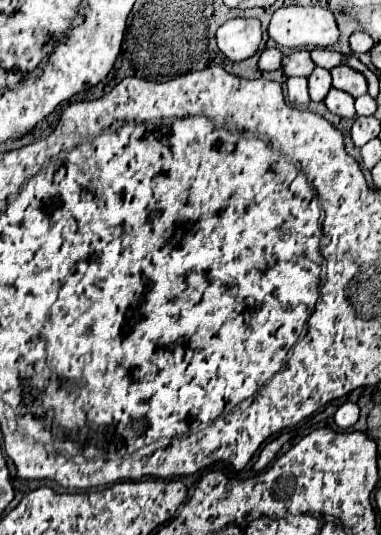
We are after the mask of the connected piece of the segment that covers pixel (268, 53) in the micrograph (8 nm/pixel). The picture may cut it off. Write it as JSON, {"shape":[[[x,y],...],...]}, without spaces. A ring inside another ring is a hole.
{"shape":[[[265,49],[259,57],[259,69],[261,71],[275,71],[281,67],[283,53],[279,49]]]}

